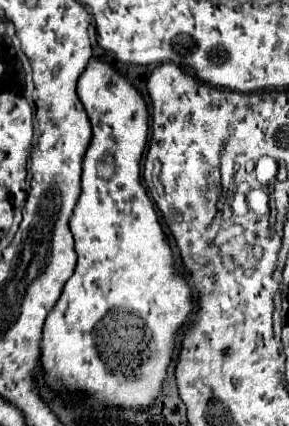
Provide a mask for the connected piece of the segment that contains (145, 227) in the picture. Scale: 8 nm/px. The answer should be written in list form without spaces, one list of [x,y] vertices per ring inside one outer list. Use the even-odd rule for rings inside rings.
[[[101,60],[89,62],[87,70],[77,82],[77,94],[89,114],[93,134],[103,134],[93,138],[105,140],[91,144],[99,144],[101,148],[109,146],[109,150],[87,150],[83,158],[81,196],[69,220],[79,260],[73,276],[63,286],[61,298],[45,320],[41,340],[45,380],[53,390],[65,396],[75,392],[87,394],[87,402],[91,406],[115,404],[121,408],[149,408],[161,392],[161,384],[171,362],[175,332],[189,320],[191,288],[187,280],[173,270],[171,248],[165,240],[153,202],[141,186],[139,162],[147,144],[147,104],[143,96],[129,84],[125,76]],[[99,162],[113,164],[115,172],[109,180],[103,180],[97,174]]]

